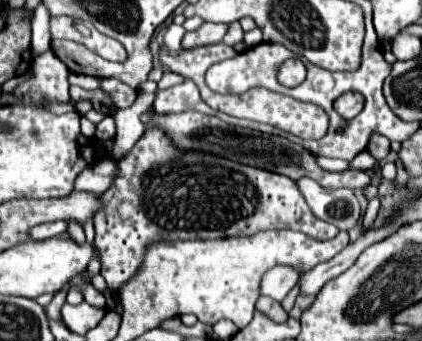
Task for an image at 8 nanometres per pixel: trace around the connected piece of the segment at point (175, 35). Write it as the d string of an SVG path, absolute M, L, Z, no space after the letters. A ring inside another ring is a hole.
M171 24L169 30L167 30L167 34L165 34L163 44L169 46L169 48L175 48L175 52L177 52L177 50L181 50L181 38L183 38L183 34L185 34L185 28L183 26Z

